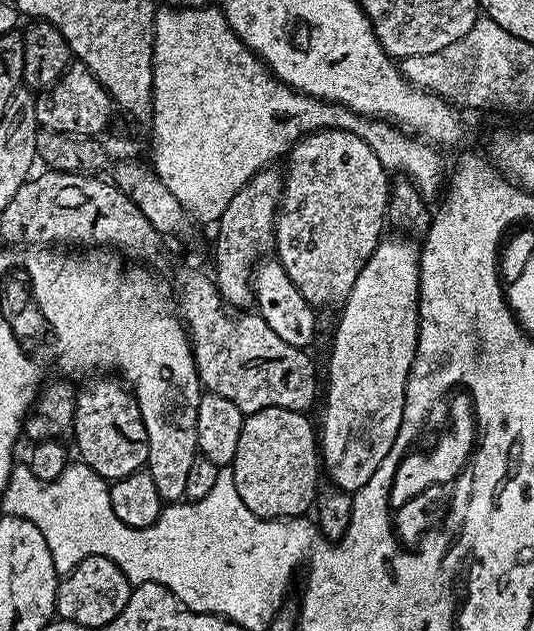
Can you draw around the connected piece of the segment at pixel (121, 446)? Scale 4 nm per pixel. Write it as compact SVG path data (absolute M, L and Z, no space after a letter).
M99 376L95 378L83 391L74 395L75 399L75 428L73 439L79 449L78 457L93 472L97 472L102 478L114 480L135 474L147 466L149 456L149 436L145 432L145 420L139 411L139 405L134 394L122 381L114 382L111 376Z

